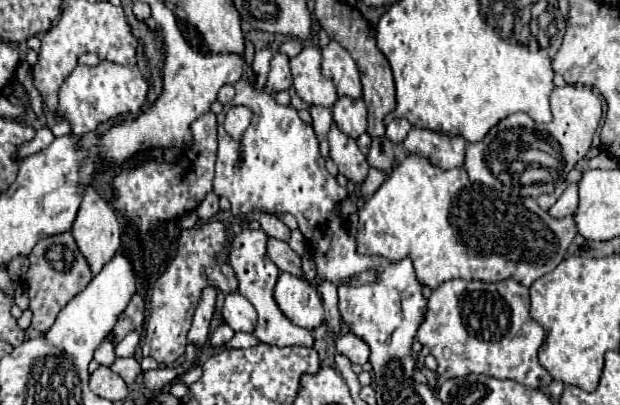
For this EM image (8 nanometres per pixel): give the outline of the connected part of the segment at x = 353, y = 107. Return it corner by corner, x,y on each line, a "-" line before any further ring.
338,97
338,101
332,107
332,119
338,125
338,129
358,139
362,133
366,133
366,107
362,99
350,99
350,97

